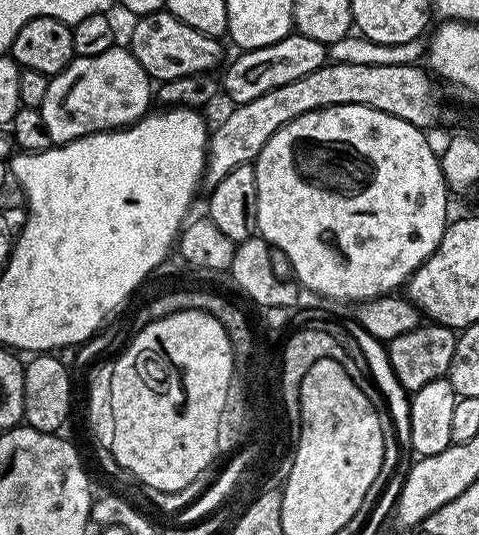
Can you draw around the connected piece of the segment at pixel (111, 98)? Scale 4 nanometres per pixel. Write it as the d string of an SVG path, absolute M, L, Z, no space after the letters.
M114 47L110 51L102 51L102 55L89 57L73 57L72 62L55 74L46 87L46 99L42 99L39 111L42 119L46 119L46 128L50 130L53 145L65 145L79 137L91 133L105 133L107 129L122 129L125 125L132 125L149 112L154 101L154 82L148 73L134 59L134 55L127 48Z

